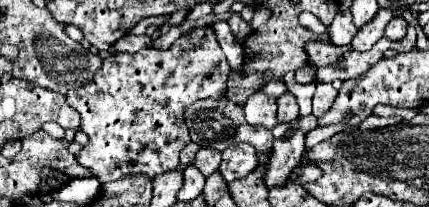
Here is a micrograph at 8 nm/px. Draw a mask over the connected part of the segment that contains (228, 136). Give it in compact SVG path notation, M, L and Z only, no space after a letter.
M223 97L223 99L203 99L203 101L197 101L193 103L191 107L185 109L185 123L189 127L189 135L191 135L191 141L197 143L199 147L213 147L217 151L225 151L229 145L235 145L235 143L249 143L251 147L255 147L257 151L263 149L271 149L273 145L273 135L269 129L263 129L263 127L255 127L255 125L249 125L245 121L245 115L243 115L243 107L235 105L231 99Z

